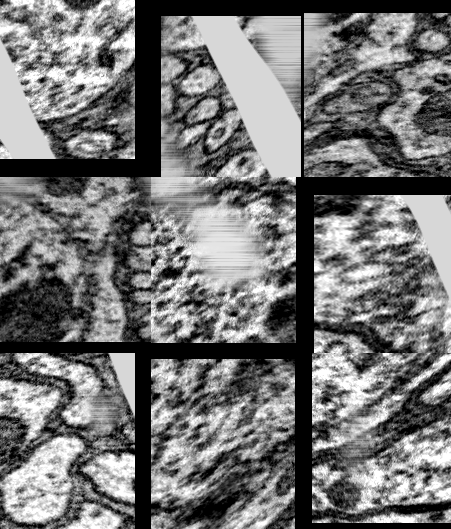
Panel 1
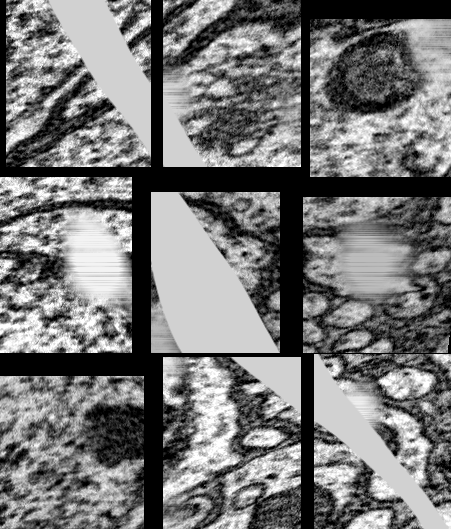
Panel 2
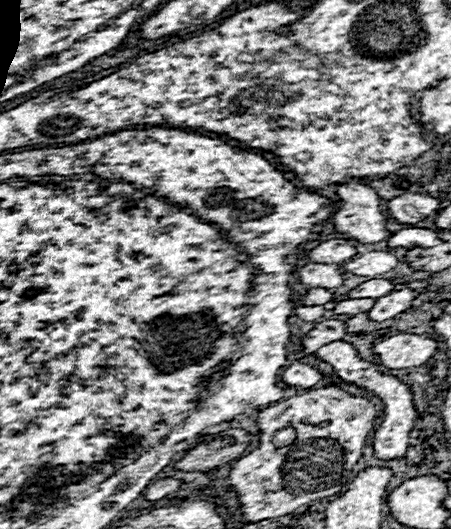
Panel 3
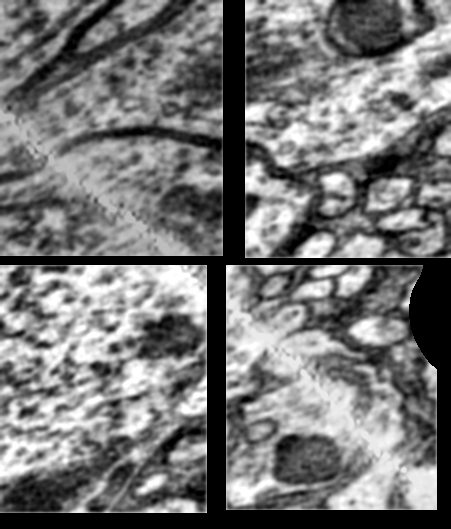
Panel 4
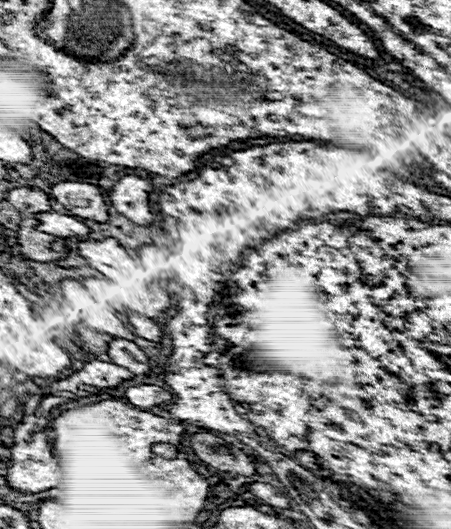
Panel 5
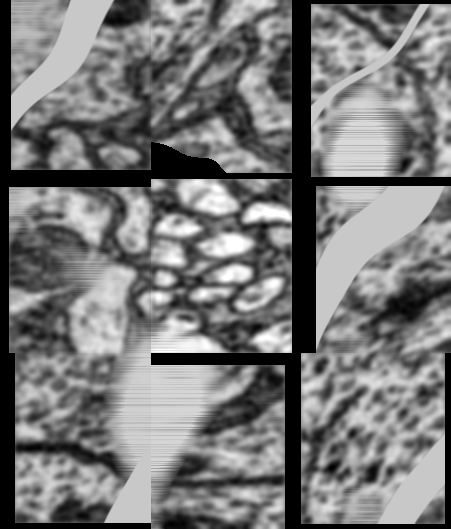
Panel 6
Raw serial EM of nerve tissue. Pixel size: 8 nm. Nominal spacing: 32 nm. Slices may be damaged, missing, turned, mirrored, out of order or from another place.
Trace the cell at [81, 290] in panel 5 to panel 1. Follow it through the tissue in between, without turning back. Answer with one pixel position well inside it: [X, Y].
[224, 128]

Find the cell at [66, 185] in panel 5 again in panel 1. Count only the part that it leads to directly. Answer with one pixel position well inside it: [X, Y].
[90, 144]

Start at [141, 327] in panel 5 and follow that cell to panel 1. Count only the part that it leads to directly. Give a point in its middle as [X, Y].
[143, 281]

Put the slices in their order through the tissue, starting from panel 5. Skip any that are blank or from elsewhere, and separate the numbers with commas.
5, 4, 2, 3, 6, 1

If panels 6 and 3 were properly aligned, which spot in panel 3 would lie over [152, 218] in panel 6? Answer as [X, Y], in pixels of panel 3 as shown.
[307, 247]

